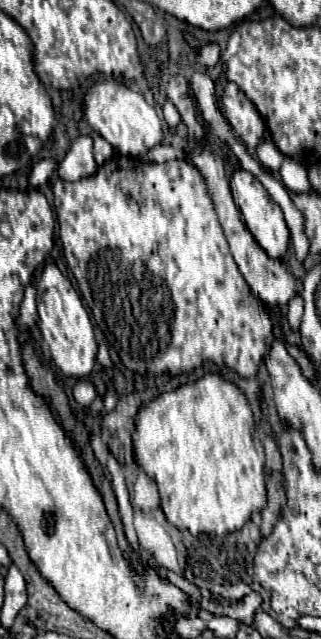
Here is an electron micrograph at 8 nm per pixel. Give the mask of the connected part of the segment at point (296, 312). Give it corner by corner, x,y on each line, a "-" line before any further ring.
296,295
290,303
288,303
288,315
286,315
286,321
288,321
288,325
290,325
290,329
292,331
298,331
298,327
300,327
300,319
302,319
302,297
300,295

